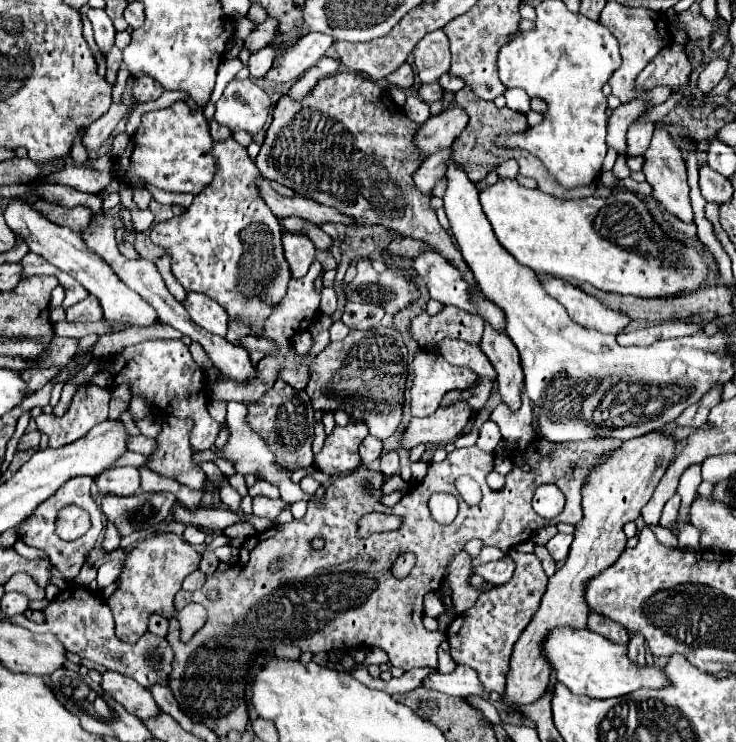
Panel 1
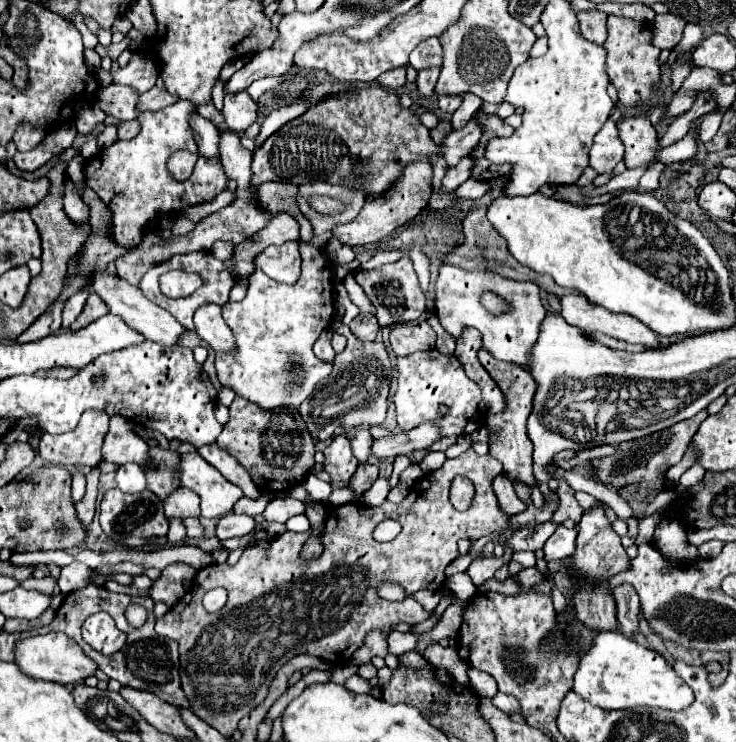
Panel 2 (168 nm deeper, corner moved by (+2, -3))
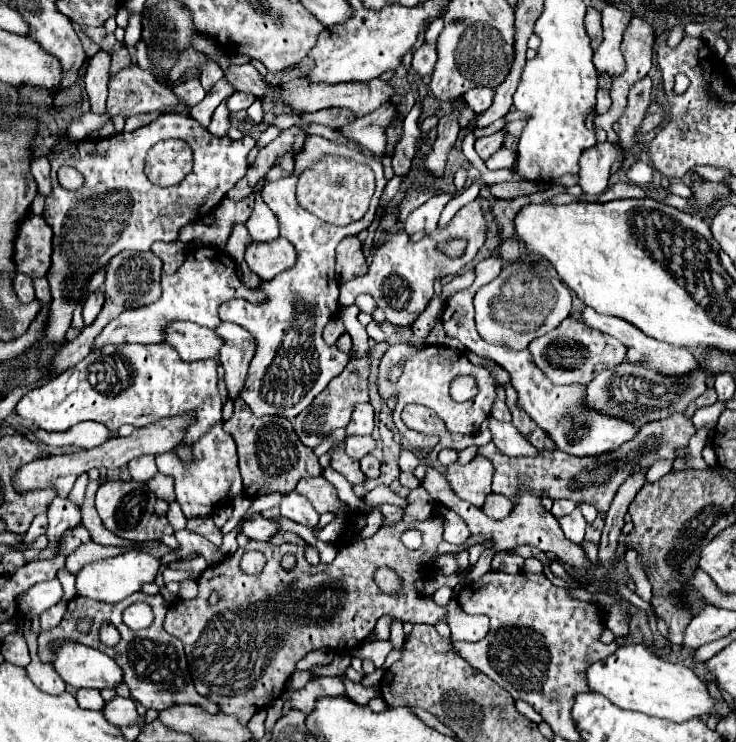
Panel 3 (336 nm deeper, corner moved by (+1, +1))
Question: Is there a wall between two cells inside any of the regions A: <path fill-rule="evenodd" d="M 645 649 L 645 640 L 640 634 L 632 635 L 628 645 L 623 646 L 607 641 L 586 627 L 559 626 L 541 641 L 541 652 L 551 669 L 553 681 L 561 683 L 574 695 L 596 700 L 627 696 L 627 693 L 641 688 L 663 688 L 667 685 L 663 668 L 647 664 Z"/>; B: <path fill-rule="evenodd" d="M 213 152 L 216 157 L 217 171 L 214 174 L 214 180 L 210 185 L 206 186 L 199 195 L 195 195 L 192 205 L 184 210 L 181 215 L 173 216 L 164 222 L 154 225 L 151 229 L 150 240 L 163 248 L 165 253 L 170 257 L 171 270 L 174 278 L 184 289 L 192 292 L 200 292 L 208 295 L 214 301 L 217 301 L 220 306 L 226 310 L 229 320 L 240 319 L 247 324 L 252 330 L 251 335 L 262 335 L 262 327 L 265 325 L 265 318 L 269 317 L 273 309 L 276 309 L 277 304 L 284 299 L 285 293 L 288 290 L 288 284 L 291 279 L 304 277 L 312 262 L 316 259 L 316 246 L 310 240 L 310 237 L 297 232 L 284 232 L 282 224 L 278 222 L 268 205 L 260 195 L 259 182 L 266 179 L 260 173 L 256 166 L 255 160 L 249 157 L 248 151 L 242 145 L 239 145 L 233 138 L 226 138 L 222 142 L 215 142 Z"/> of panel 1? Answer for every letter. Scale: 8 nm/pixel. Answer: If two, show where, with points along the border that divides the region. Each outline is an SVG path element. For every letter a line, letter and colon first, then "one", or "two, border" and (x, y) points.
A: two, border (627, 646), (627, 657), (633, 663), (639, 666), (647, 664)
B: two, border (284, 232), (281, 236), (283, 253), (289, 264), (292, 277)

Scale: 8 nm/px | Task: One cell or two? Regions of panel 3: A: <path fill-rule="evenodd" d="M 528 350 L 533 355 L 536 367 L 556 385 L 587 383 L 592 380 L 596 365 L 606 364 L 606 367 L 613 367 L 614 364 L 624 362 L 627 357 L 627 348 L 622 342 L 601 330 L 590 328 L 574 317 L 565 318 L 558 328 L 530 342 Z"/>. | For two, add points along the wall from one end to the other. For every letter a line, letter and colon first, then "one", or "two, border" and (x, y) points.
A: one

